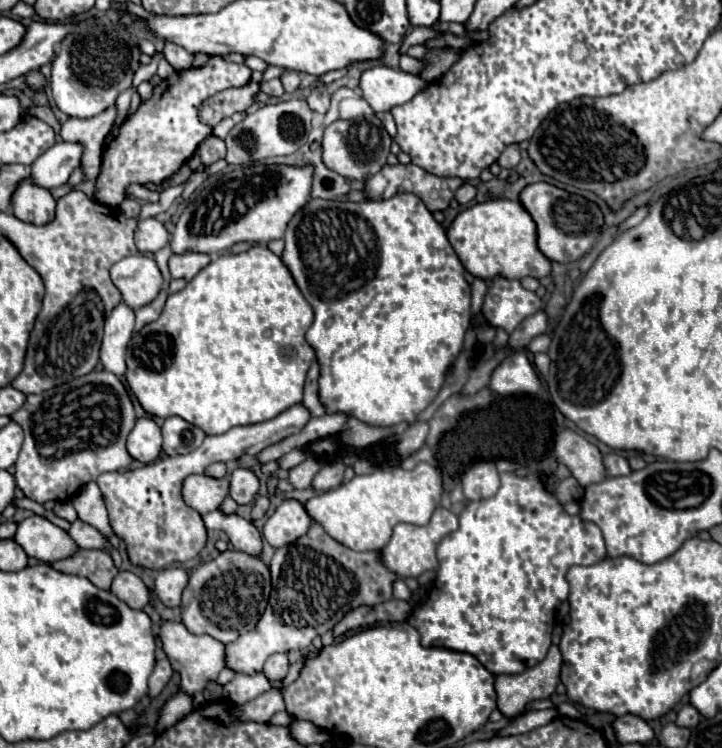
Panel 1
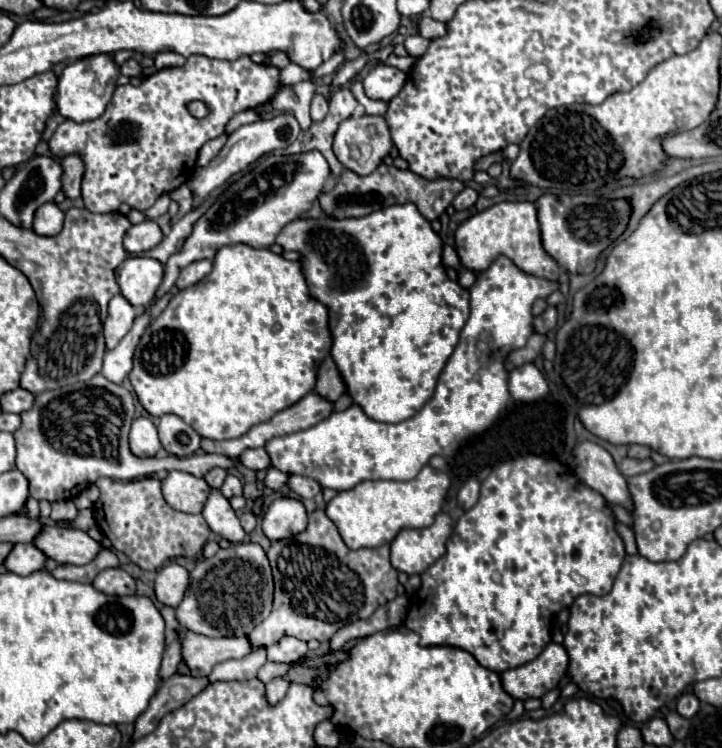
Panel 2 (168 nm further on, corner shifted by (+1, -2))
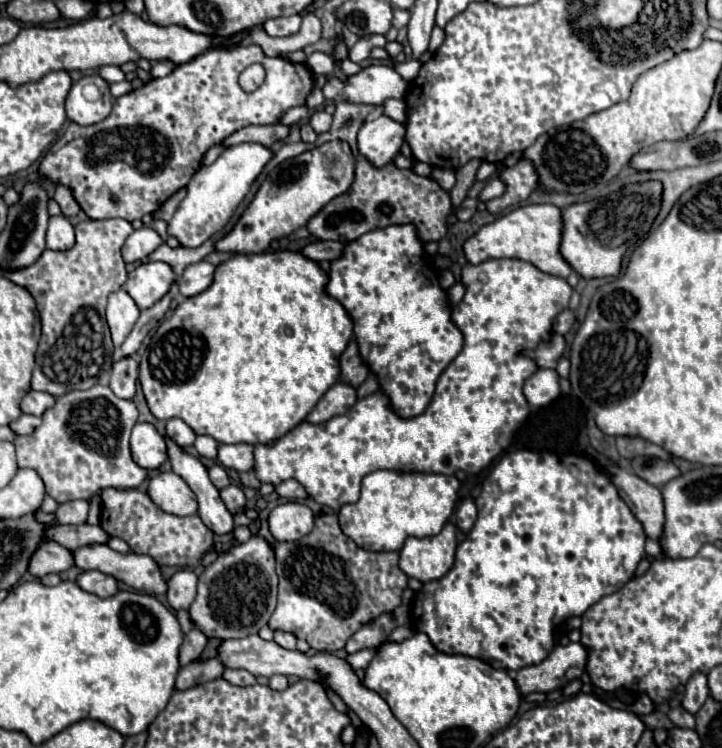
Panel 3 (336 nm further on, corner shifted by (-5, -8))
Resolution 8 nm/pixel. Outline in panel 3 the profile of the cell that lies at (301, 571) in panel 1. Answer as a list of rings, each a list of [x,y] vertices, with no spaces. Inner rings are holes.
[[[334,512],[320,514],[314,520],[314,530],[294,544],[276,544],[276,572],[280,578],[278,606],[268,622],[270,630],[290,632],[296,638],[306,640],[316,652],[336,652],[342,650],[346,640],[364,624],[372,622],[384,612],[392,612],[400,606],[402,590],[406,588],[408,576],[398,568],[398,552],[366,552],[356,546],[338,526],[338,516]],[[362,582],[362,592],[356,584]]]

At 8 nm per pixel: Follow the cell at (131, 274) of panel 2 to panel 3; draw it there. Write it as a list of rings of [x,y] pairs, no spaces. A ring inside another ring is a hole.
[[[144,262],[128,274],[124,284],[126,292],[140,310],[154,306],[172,286],[174,272],[166,262]]]

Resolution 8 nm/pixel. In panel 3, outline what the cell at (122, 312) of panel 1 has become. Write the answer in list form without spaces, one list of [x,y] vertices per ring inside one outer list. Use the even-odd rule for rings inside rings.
[[[118,290],[108,296],[106,318],[108,318],[108,326],[112,332],[112,342],[114,342],[116,350],[120,350],[122,342],[130,334],[138,316],[140,316],[140,310],[138,310],[136,302],[128,296],[126,290]]]

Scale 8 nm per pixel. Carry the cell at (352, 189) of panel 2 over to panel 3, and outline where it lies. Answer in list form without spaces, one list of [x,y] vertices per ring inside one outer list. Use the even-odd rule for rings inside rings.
[[[358,156],[354,182],[348,188],[348,192],[328,202],[308,222],[308,230],[312,234],[316,232],[316,238],[320,240],[350,242],[374,228],[414,222],[420,240],[432,242],[440,240],[448,232],[448,216],[452,212],[454,206],[450,194],[444,188],[440,188],[436,180],[416,176],[412,170],[398,170],[394,164],[386,164],[384,168],[374,168],[368,164],[368,160]]]

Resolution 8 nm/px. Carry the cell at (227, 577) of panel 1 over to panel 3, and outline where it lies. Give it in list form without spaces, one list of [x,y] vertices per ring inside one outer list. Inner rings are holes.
[[[252,536],[248,542],[220,554],[218,560],[217,556],[216,551],[211,550],[202,559],[203,566],[210,566],[200,574],[198,594],[188,610],[190,620],[208,638],[226,640],[258,634],[276,610],[278,576],[274,568],[274,550],[264,538]]]

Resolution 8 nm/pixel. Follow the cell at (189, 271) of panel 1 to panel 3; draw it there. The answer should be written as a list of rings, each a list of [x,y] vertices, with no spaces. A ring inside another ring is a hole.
[[[198,262],[186,268],[178,288],[182,296],[196,296],[204,292],[212,284],[212,274],[214,274],[214,264],[210,262]]]

